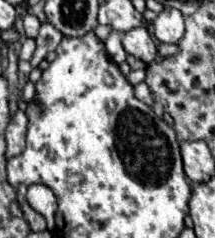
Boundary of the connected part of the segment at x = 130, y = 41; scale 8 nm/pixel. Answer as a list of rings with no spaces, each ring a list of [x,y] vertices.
[[[137,26],[123,34],[123,48],[127,50],[127,54],[133,54],[135,58],[141,58],[149,64],[155,60],[155,54],[157,54],[153,36],[145,26]]]

